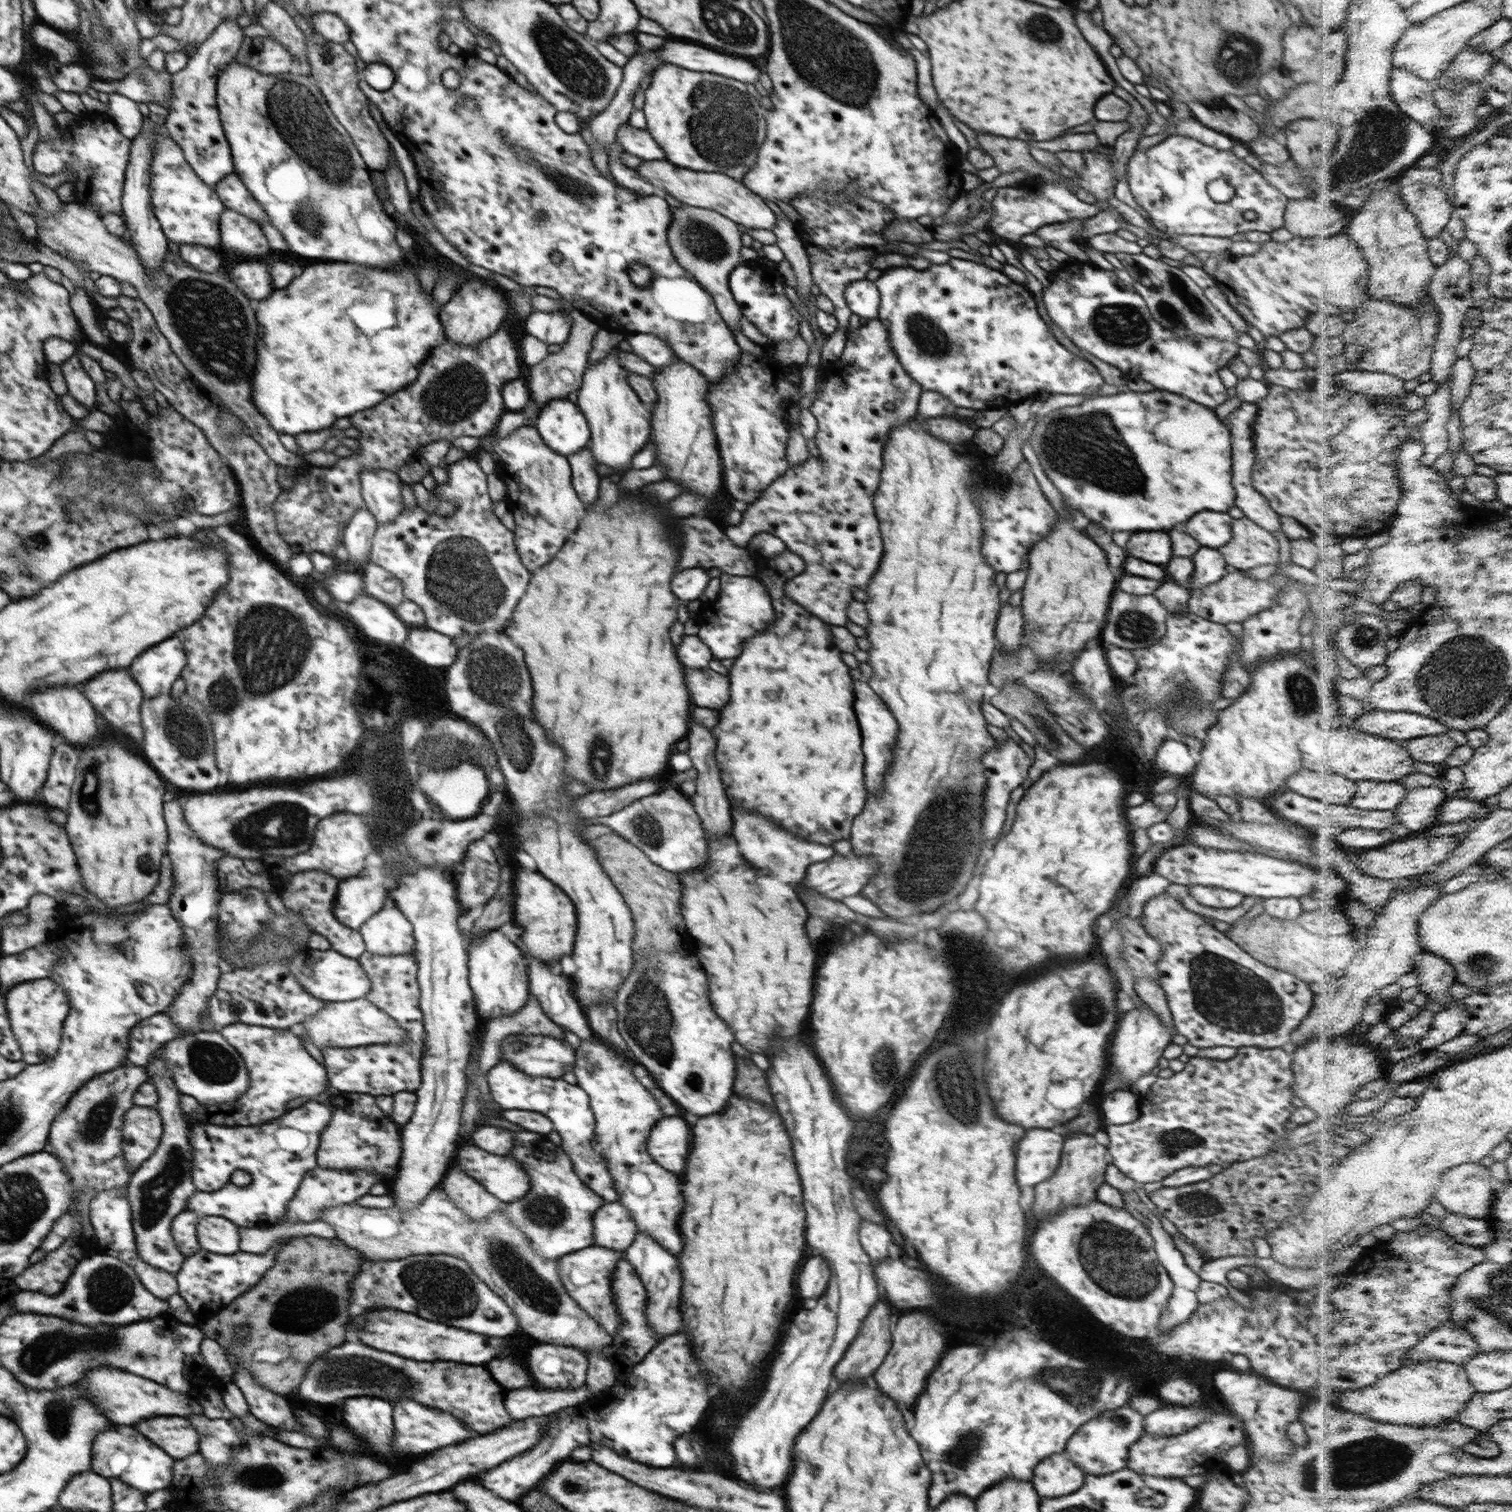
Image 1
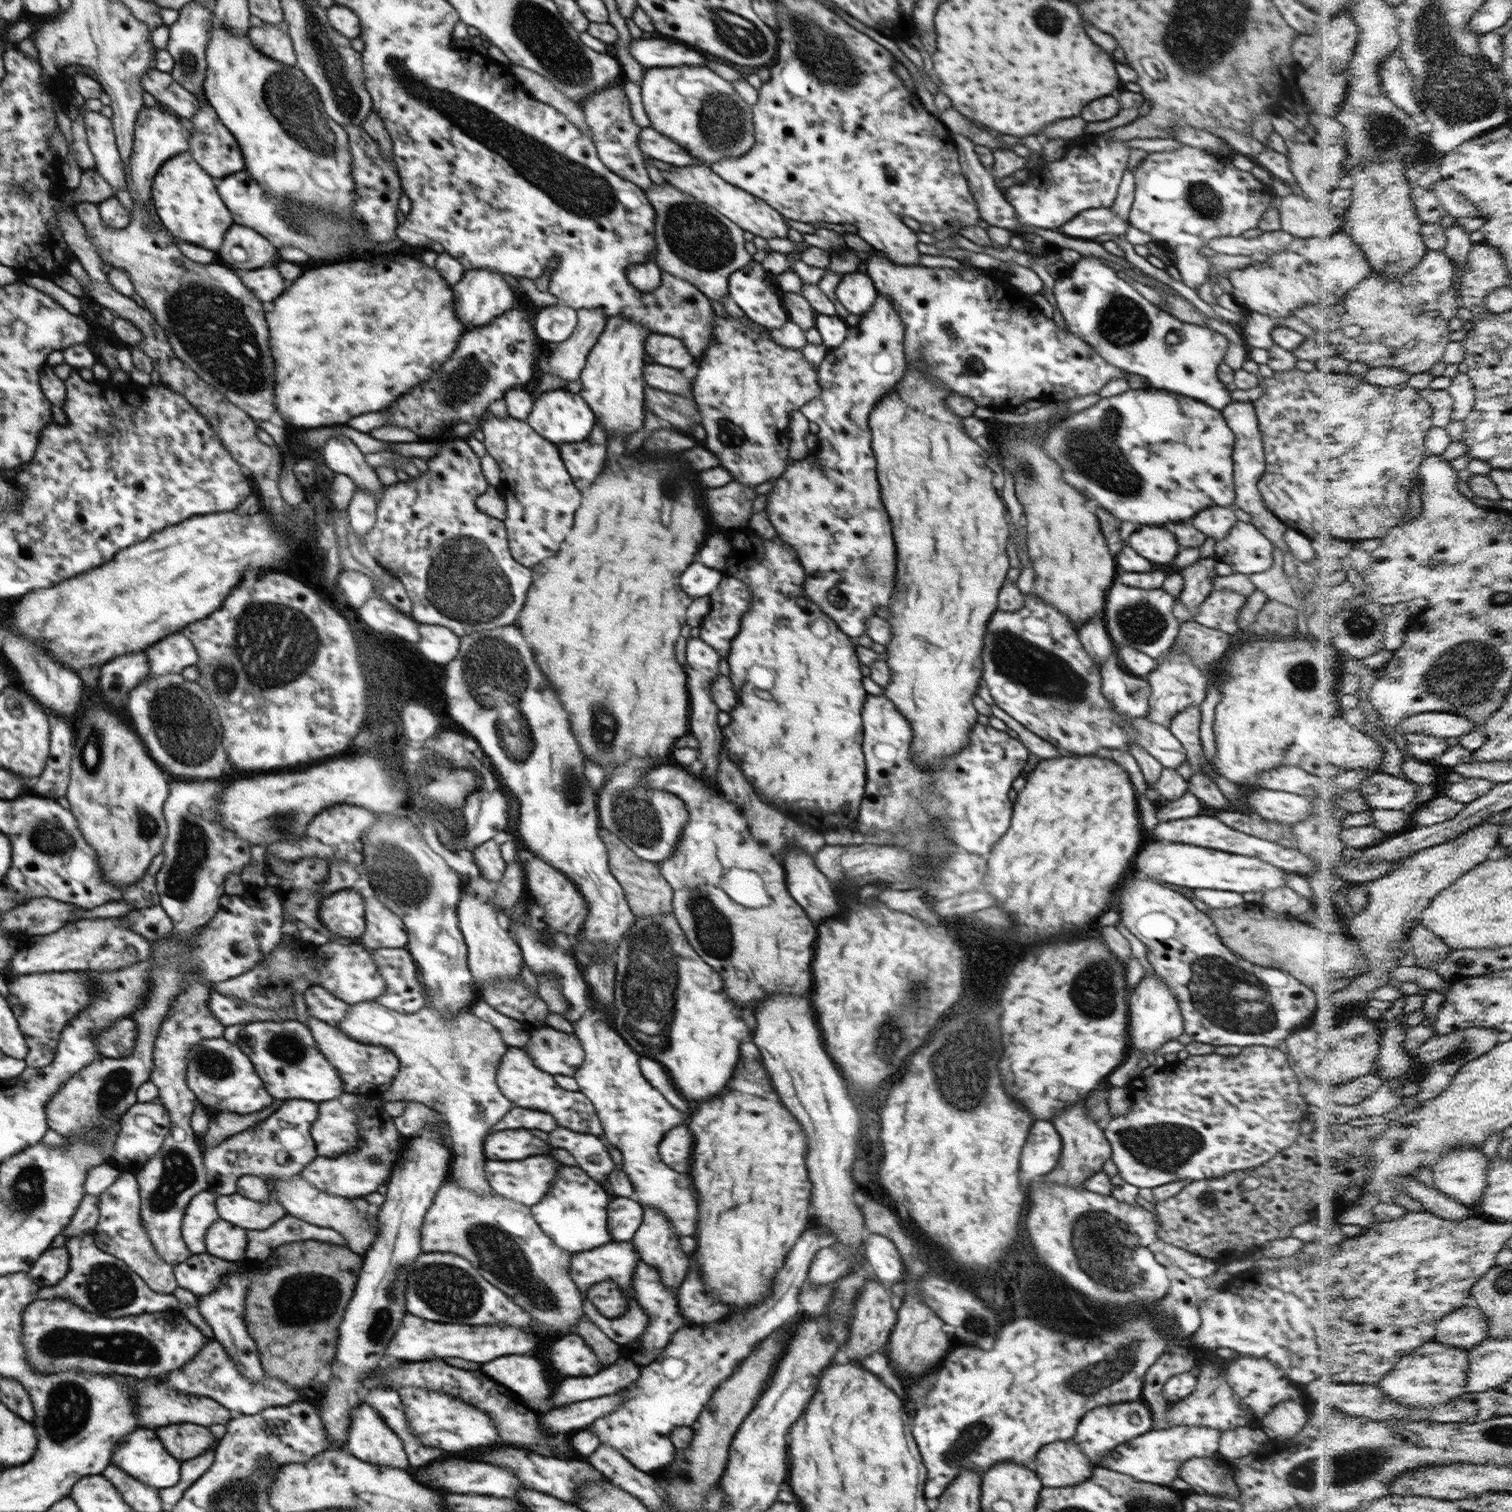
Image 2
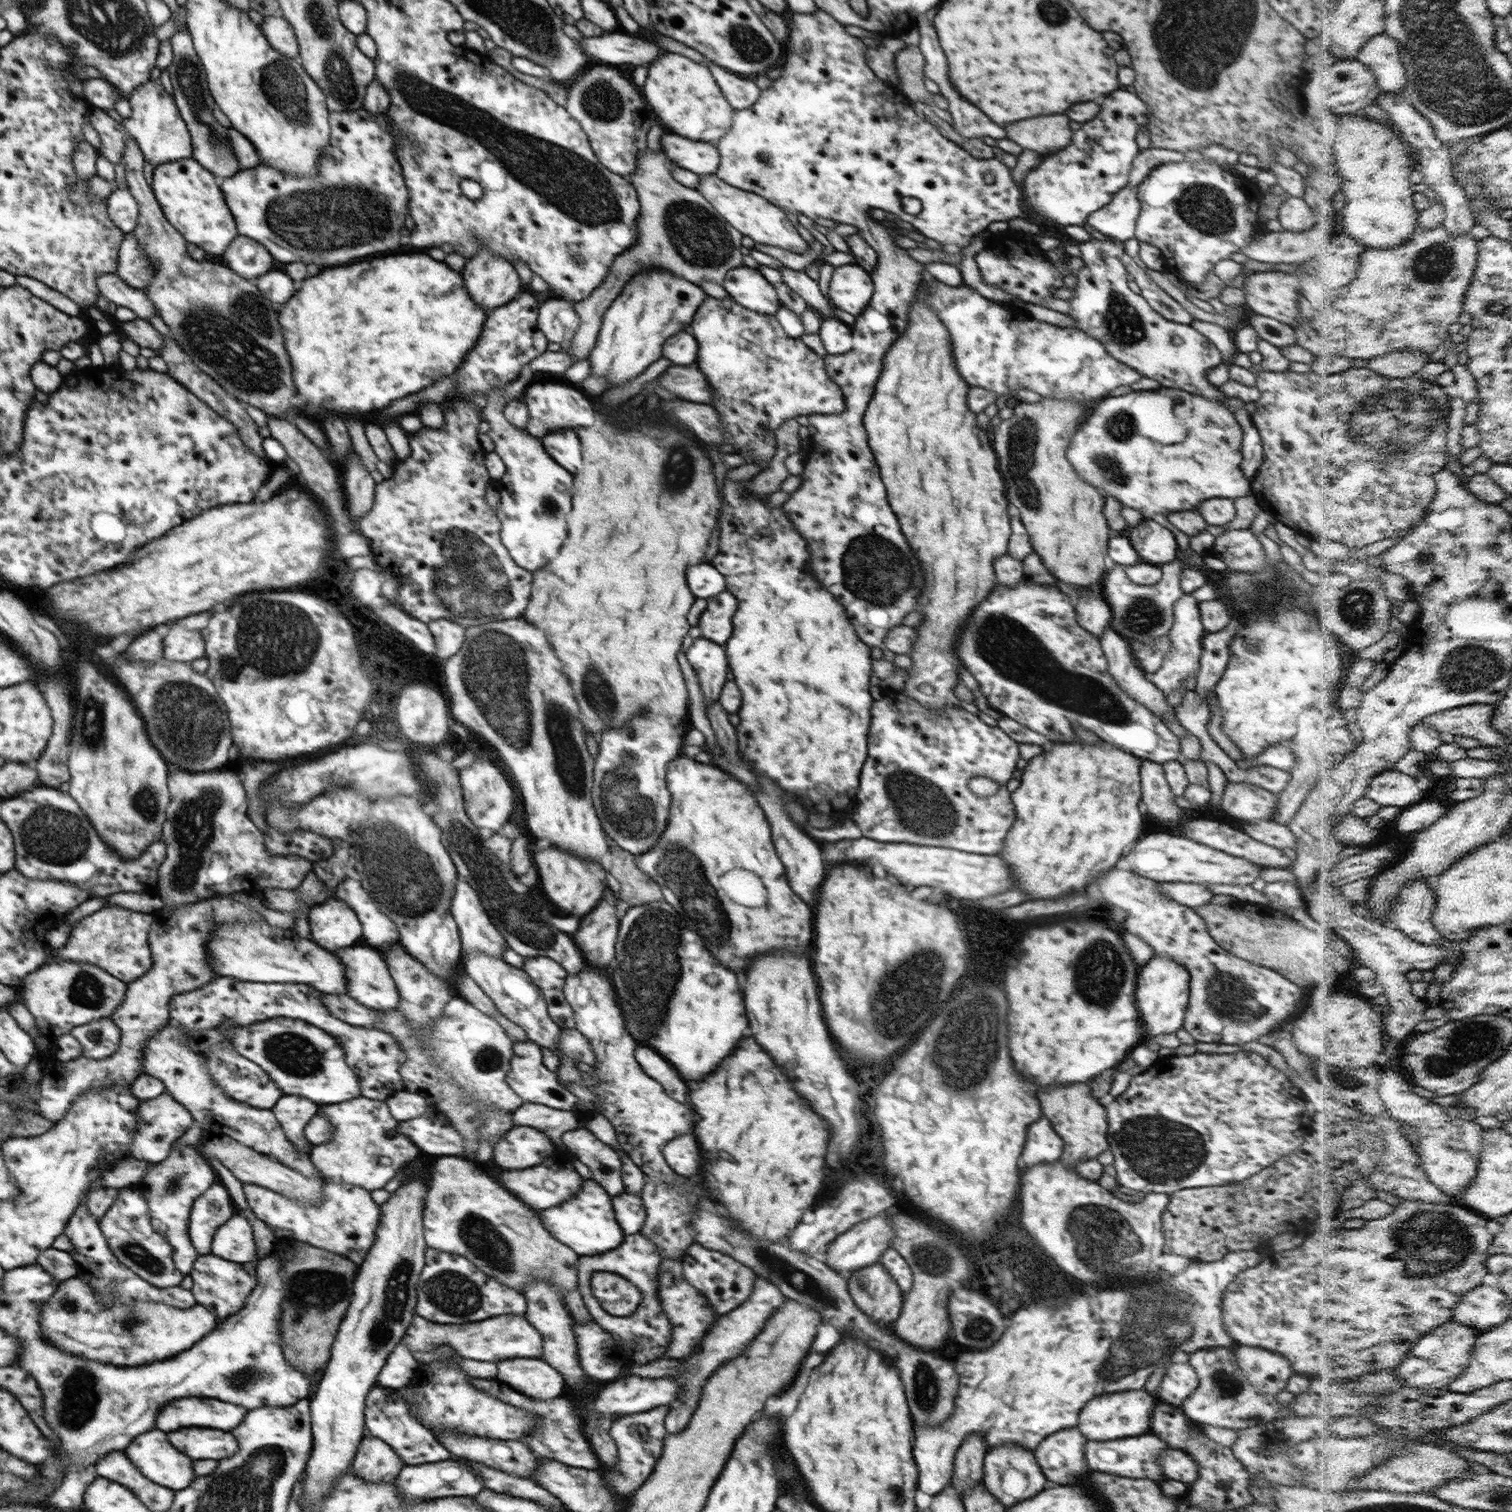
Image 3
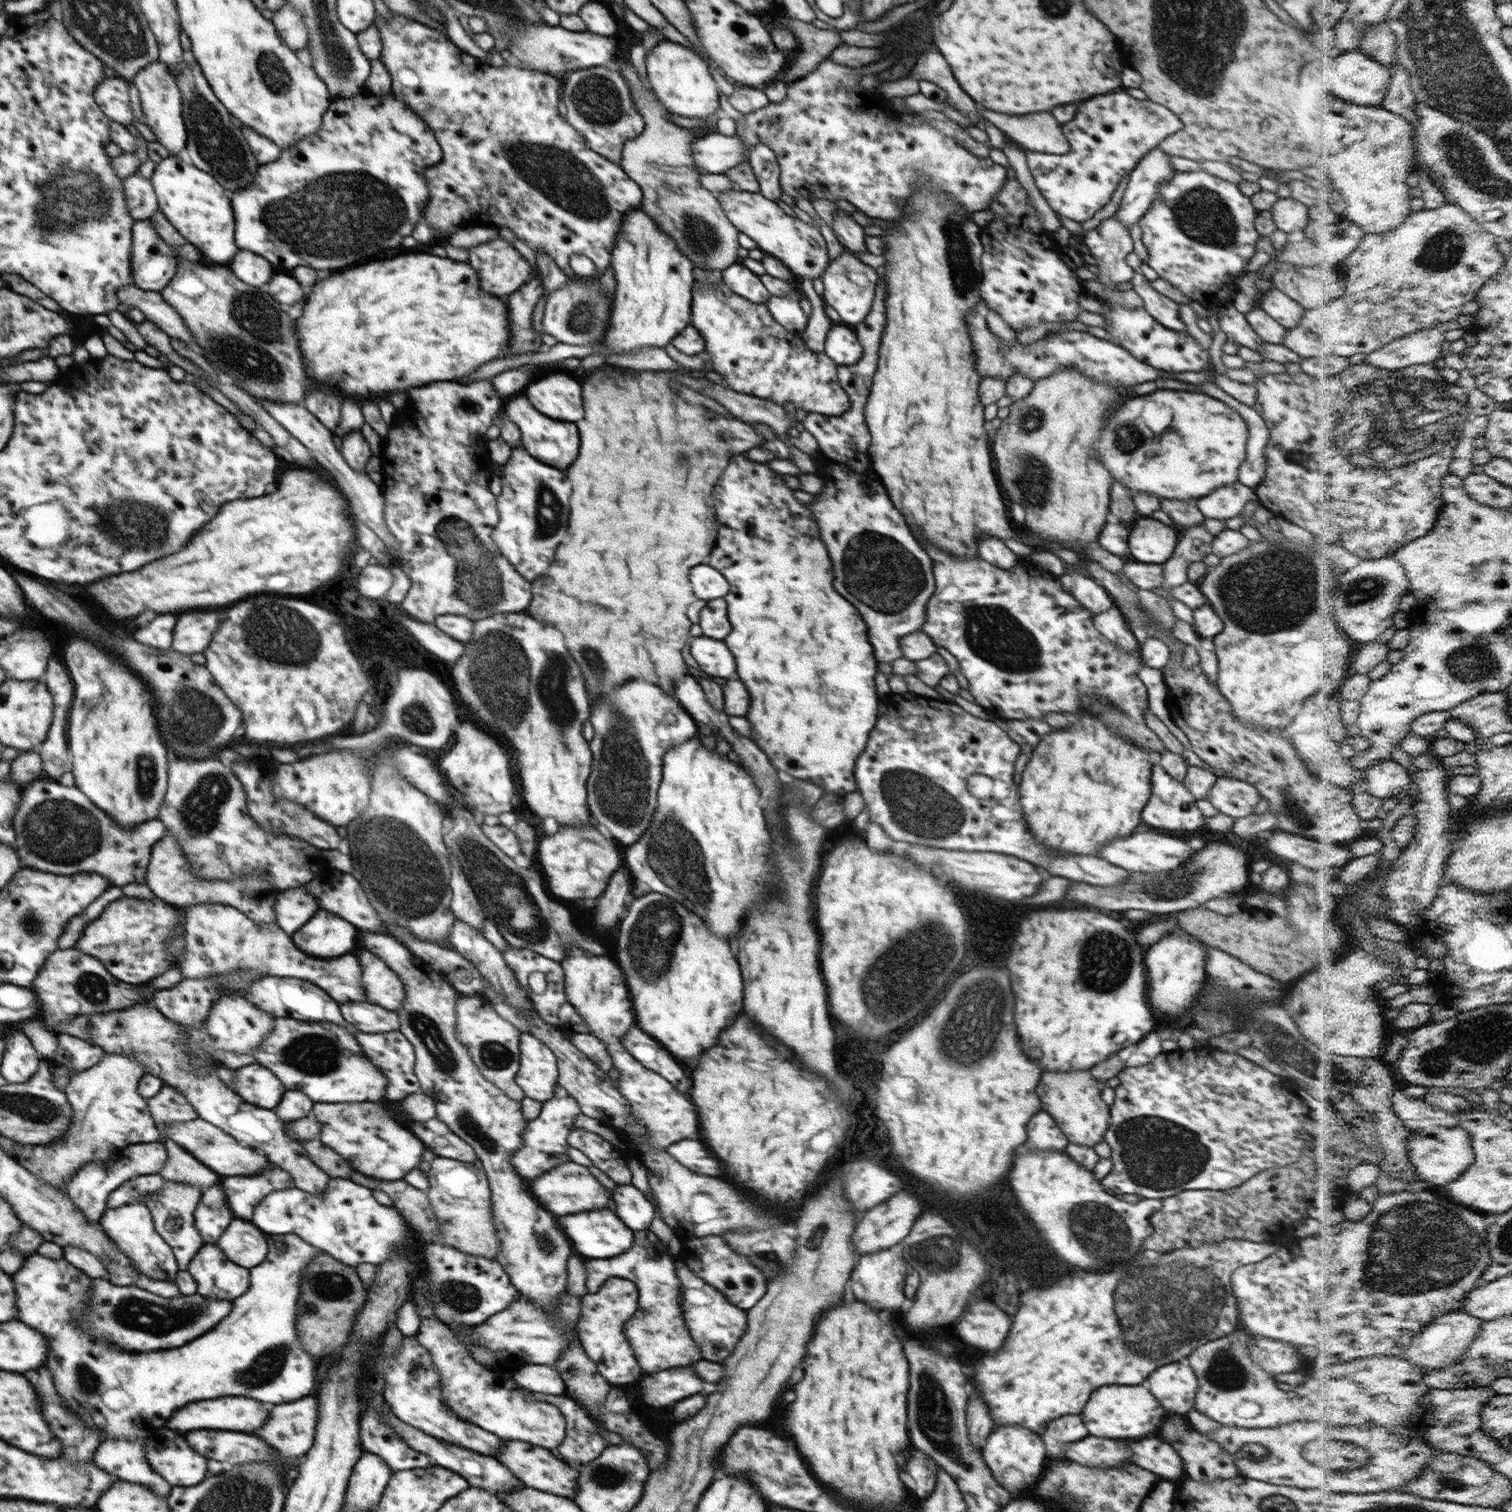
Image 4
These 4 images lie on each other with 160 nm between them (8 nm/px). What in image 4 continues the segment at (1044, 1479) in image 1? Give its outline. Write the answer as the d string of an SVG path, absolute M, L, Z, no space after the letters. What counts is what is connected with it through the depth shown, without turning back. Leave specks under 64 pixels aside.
M1062 1416L1050 1422L1050 1426L1047 1426L1041 1434L1046 1447L1047 1463L1064 1460L1064 1450L1060 1444L1078 1442L1086 1436L1088 1436L1088 1430L1082 1424L1080 1416Z

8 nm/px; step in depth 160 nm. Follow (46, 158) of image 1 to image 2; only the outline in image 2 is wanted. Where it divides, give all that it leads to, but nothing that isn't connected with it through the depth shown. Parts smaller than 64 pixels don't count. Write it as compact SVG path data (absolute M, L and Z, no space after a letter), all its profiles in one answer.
M87 110L85 112L85 127L87 132L87 144L90 151L93 154L94 164L91 165L102 178L110 183L113 194L116 196L116 192L121 188L128 188L127 178L125 177L125 166L123 164L120 151L116 145L115 132L111 119L104 117L100 112L92 112Z

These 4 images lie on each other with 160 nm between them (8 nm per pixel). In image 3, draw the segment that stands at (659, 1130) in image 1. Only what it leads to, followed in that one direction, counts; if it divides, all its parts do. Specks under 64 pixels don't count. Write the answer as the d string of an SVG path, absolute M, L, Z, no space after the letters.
M683 1134L669 1140L662 1152L665 1161L682 1177L694 1176L700 1170L700 1148L694 1136Z

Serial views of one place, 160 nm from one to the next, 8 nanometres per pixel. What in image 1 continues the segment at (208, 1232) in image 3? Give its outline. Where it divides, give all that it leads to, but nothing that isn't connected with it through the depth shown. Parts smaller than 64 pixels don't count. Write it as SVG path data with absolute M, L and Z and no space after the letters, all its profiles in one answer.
M184 1210L172 1221L171 1231L177 1249L185 1257L196 1254L201 1247L197 1239L196 1225L202 1215L192 1210Z

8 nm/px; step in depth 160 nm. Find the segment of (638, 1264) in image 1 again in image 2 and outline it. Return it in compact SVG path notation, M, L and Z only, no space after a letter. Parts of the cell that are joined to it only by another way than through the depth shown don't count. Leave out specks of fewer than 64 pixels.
M643 1207L643 1221L635 1232L631 1242L634 1244L640 1261L653 1266L661 1278L661 1284L670 1290L679 1290L690 1268L690 1256L679 1244L679 1238L674 1238L674 1229L666 1216L655 1208Z

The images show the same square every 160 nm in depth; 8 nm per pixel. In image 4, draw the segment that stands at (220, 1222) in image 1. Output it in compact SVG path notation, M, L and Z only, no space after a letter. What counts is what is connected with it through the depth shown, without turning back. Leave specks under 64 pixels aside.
M232 1219L216 1244L238 1266L250 1270L265 1260L269 1253L268 1236L251 1221Z

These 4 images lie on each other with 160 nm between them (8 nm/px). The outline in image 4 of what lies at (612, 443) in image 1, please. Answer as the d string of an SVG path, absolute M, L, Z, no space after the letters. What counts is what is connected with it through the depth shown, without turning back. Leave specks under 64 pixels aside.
M641 208L627 213L615 239L610 267L614 269L617 285L609 316L610 327L605 332L605 345L615 354L632 353L638 348L665 348L691 324L694 263L677 249L677 244Z

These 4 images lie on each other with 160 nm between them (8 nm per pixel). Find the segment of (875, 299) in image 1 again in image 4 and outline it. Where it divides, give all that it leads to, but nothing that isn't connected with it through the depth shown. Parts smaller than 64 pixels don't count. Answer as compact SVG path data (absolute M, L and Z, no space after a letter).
M846 249L832 261L820 276L823 280L824 291L821 296L826 306L832 306L840 315L841 324L854 327L859 322L864 322L875 297L877 271L862 263L854 256L854 252Z

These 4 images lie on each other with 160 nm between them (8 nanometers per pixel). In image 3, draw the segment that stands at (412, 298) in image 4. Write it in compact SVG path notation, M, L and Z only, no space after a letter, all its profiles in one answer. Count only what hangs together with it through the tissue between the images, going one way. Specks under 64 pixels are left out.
M404 254L332 268L306 278L304 286L290 298L288 308L282 306L278 320L292 362L292 378L304 400L302 412L308 418L320 418L334 412L366 414L370 410L380 411L392 400L414 394L432 386L438 378L452 374L466 352L474 348L486 312L466 296L460 274L452 272L446 264L426 254Z

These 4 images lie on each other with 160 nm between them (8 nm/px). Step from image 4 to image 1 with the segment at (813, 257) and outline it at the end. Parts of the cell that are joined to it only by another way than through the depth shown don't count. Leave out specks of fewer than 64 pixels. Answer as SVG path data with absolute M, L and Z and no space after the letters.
M667 159L642 161L635 168L638 174L645 178L661 196L676 198L681 203L692 207L713 210L726 218L733 220L739 226L772 230L776 224L776 215L763 198L750 190L744 183L718 172L698 172L686 167L676 166Z

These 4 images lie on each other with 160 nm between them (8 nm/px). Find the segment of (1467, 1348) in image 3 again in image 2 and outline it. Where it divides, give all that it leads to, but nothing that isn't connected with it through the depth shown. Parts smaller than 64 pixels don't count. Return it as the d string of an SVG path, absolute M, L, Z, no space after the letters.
M1434 1340L1420 1347L1418 1351L1408 1354L1399 1363L1393 1373L1381 1383L1381 1387L1386 1394L1397 1398L1400 1404L1442 1406L1469 1392L1468 1382L1472 1364L1470 1351Z

